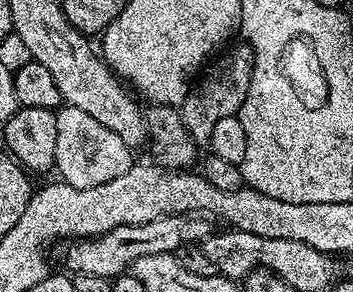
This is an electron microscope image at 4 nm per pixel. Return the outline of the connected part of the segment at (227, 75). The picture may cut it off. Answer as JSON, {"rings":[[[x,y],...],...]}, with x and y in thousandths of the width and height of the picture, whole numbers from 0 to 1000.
{"rings":[[[700,154],[691,158],[652,175],[649,185],[626,182],[564,257],[561,277],[527,329],[516,366],[516,397],[527,435],[535,438],[561,493],[586,490],[598,476],[606,452],[606,425],[618,425],[618,411],[666,404],[680,387],[686,356],[697,342],[697,315],[708,301],[714,216],[720,209],[717,175]]]}

